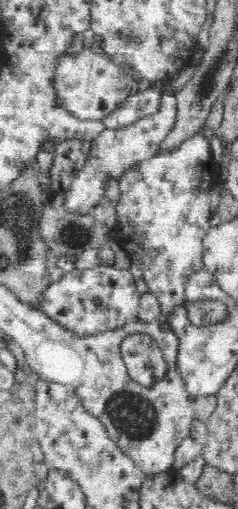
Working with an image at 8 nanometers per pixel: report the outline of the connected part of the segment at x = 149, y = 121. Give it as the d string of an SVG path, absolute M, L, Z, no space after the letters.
M162 94L161 108L157 112L144 116L133 124L117 129L105 129L94 139L90 157L86 159L84 167L77 173L77 178L73 180L71 187L62 197L62 206L69 214L91 214L95 206L105 194L105 182L108 177L117 180L122 175L123 170L131 168L133 164L147 160L155 156L160 150L161 143L165 137L173 130L176 121L176 96Z

